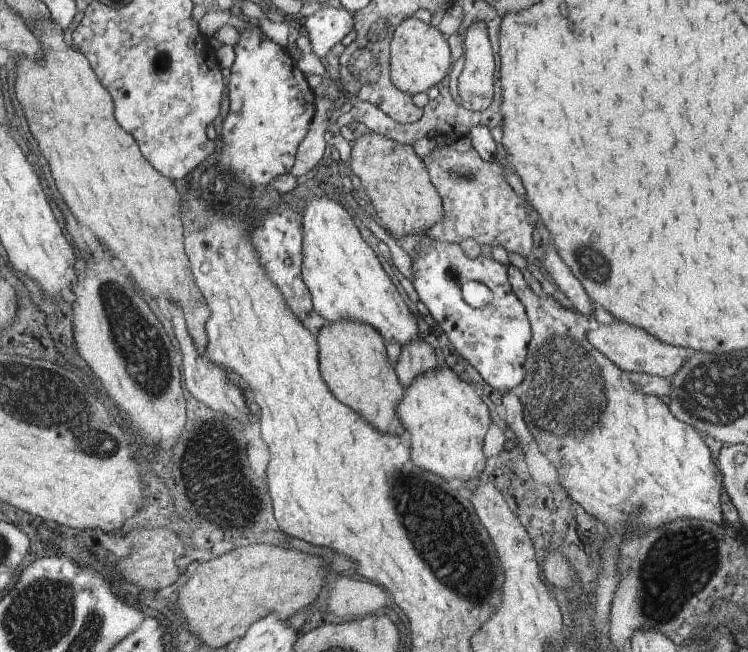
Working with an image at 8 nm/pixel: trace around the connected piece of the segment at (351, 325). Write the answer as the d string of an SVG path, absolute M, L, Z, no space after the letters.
M344 321L335 325L329 324L321 328L318 335L320 347L321 373L325 374L325 382L329 382L331 390L337 394L340 402L355 410L366 422L373 424L383 434L401 437L407 431L399 424L398 404L406 394L406 389L400 382L395 364L391 363L385 348L385 338L373 326L358 321Z

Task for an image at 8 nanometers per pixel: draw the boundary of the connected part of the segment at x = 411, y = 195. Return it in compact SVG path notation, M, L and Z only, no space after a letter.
M368 133L352 143L351 159L350 169L362 182L364 196L368 203L374 206L378 218L381 219L385 229L389 231L393 238L427 234L445 219L444 200L432 184L428 167L424 164L424 160L416 154L413 145L399 144L399 142L385 138L381 134Z

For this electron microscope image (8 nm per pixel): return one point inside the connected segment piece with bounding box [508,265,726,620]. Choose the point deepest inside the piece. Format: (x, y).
(622, 455)

